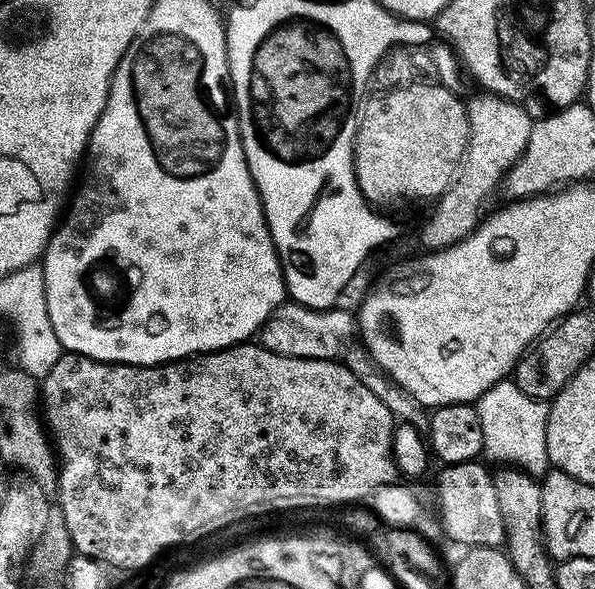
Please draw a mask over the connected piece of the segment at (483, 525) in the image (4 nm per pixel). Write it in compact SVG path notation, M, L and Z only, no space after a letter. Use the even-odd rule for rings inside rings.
M483 462L449 463L443 468L444 472L436 479L436 503L440 506L440 523L444 531L456 543L464 543L465 548L470 547L498 547L505 546L504 526L502 513L498 513L498 501L494 497L492 488L493 472L483 467Z

